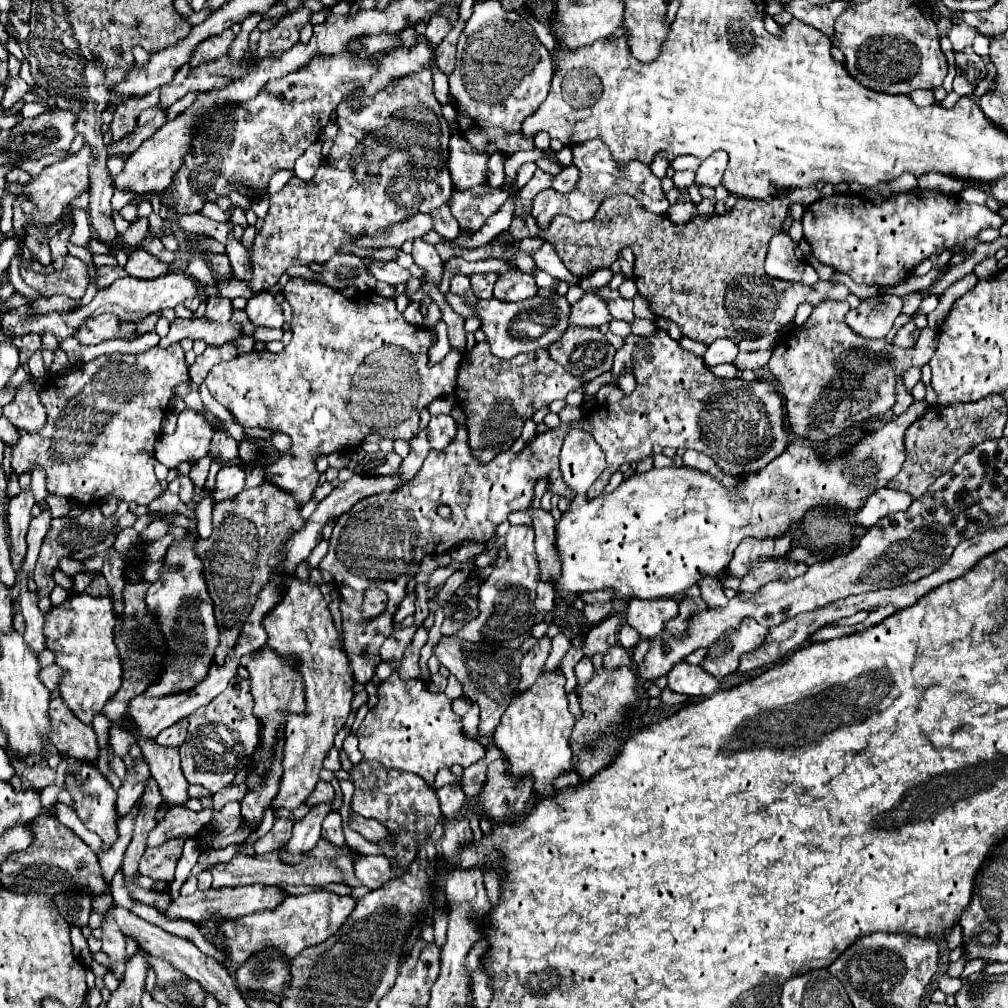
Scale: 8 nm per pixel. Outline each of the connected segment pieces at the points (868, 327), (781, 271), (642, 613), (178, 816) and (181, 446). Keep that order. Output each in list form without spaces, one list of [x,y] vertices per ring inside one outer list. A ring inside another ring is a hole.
[[[891,291],[891,303],[887,303],[883,297],[871,297],[861,301],[857,309],[851,309],[845,315],[845,323],[859,335],[869,339],[885,337],[895,317],[901,313],[901,297]]]
[[[779,231],[777,235],[773,235],[765,257],[765,273],[775,279],[801,281],[803,267],[803,253],[799,245],[791,239],[791,235],[787,231]]]
[[[631,599],[627,605],[625,621],[633,625],[643,639],[655,639],[663,631],[663,623],[667,617],[675,617],[677,601],[659,599],[659,601],[643,601]]]
[[[167,809],[159,813],[159,821],[157,827],[149,833],[149,847],[157,847],[163,845],[165,841],[173,839],[173,837],[197,837],[197,833],[211,823],[213,811],[211,809],[203,809],[203,811],[191,811],[191,809]]]
[[[185,409],[179,413],[177,429],[173,435],[159,437],[155,445],[155,457],[169,469],[177,467],[181,461],[191,461],[205,457],[211,447],[211,425],[197,411]]]

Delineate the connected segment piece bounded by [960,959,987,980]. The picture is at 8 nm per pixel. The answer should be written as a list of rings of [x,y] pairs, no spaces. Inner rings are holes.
[[[981,959],[971,960],[965,964],[963,973],[961,974],[960,978],[962,980],[967,979],[969,975],[976,973],[976,972],[983,971],[986,966],[987,966],[987,963],[985,963],[985,961]]]

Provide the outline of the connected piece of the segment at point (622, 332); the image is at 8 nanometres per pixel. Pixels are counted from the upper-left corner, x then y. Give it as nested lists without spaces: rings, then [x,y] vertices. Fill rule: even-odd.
[[[613,319],[610,322],[609,329],[614,334],[619,335],[623,338],[627,337],[628,335],[632,333],[630,324],[623,320],[618,320],[618,319]]]

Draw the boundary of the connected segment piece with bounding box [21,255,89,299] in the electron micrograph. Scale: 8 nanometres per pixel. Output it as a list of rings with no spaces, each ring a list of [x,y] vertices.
[[[71,257],[67,259],[63,271],[53,271],[49,275],[39,275],[31,269],[21,269],[21,277],[23,281],[37,289],[43,297],[51,297],[51,295],[67,295],[71,299],[79,299],[83,297],[85,289],[87,289],[87,263],[83,263],[79,257]]]

